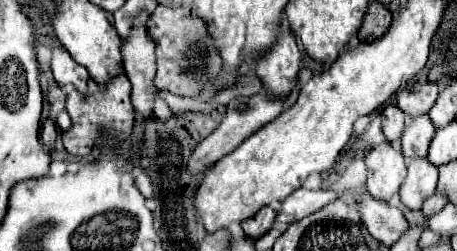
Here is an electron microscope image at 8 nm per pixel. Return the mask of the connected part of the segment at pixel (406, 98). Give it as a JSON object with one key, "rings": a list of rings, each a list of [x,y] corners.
{"rings":[[[416,81],[410,87],[402,89],[398,93],[396,101],[398,101],[398,107],[404,113],[416,117],[420,113],[428,113],[430,107],[434,105],[436,97],[438,97],[438,85],[436,83],[430,83],[430,81],[420,83],[420,81]]]}

